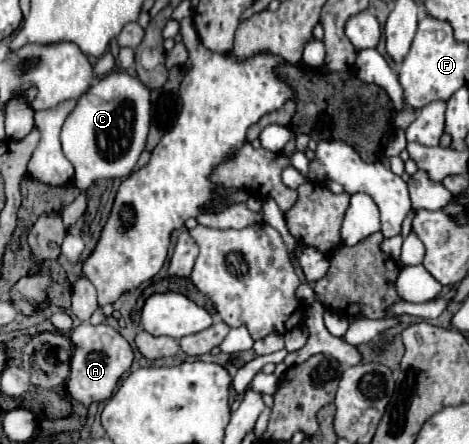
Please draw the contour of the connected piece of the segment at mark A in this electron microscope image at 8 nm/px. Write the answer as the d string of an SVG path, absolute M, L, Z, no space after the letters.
M83 322L71 332L71 342L75 346L71 358L71 378L67 380L71 398L83 406L107 400L113 394L119 378L129 370L133 362L133 350L129 342L109 324L93 326L89 322Z

